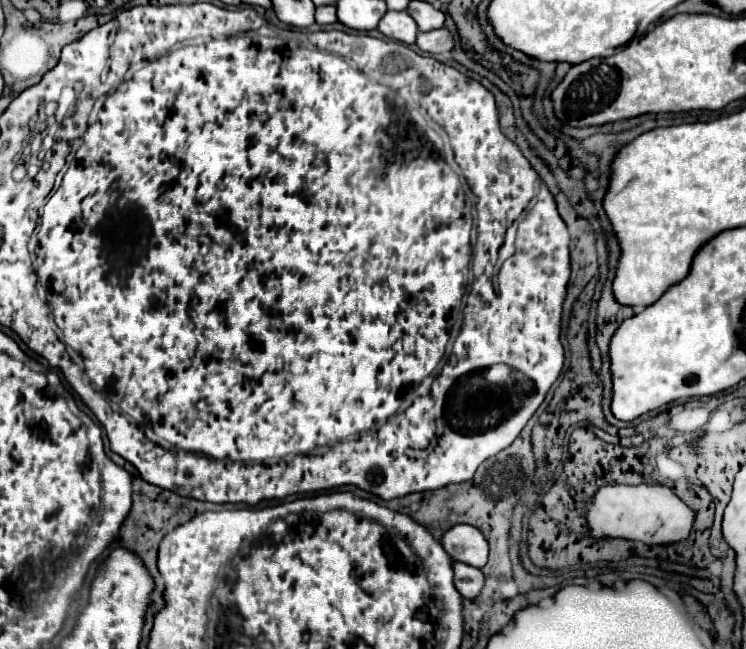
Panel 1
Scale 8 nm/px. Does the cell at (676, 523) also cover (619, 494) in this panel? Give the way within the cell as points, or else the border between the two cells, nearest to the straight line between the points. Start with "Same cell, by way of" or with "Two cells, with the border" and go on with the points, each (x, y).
Same cell, by way of (676, 521)

